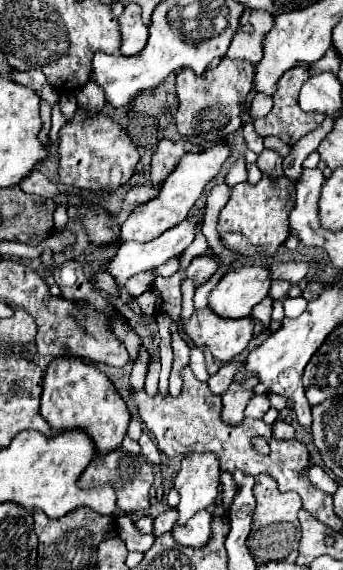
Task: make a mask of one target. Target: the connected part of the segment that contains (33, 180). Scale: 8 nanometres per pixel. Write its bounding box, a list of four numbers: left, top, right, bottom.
[20,171,58,197]

